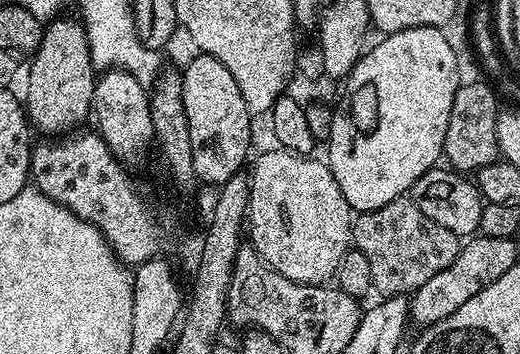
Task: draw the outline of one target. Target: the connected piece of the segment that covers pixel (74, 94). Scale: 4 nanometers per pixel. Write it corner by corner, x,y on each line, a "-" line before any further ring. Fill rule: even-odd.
56,17
46,24
43,36
41,37
41,41
39,42
39,48
36,49
36,51
34,51
33,54
30,56
31,68
29,68
28,71
26,68
25,71
25,79
27,75
27,99
25,95
25,110
27,113
27,117
30,126
34,128
36,132
44,131
44,136
47,137
62,137
68,133
74,132
76,129
82,128
84,124
86,124
83,122
85,122
86,119
88,122
88,120
90,120
93,115
93,112
91,110
91,102
93,101
93,89
95,88
95,80
97,78
97,68
93,65
93,61
91,60
87,34
85,33
82,22
76,21
74,18
72,18
73,20
63,18
67,17

